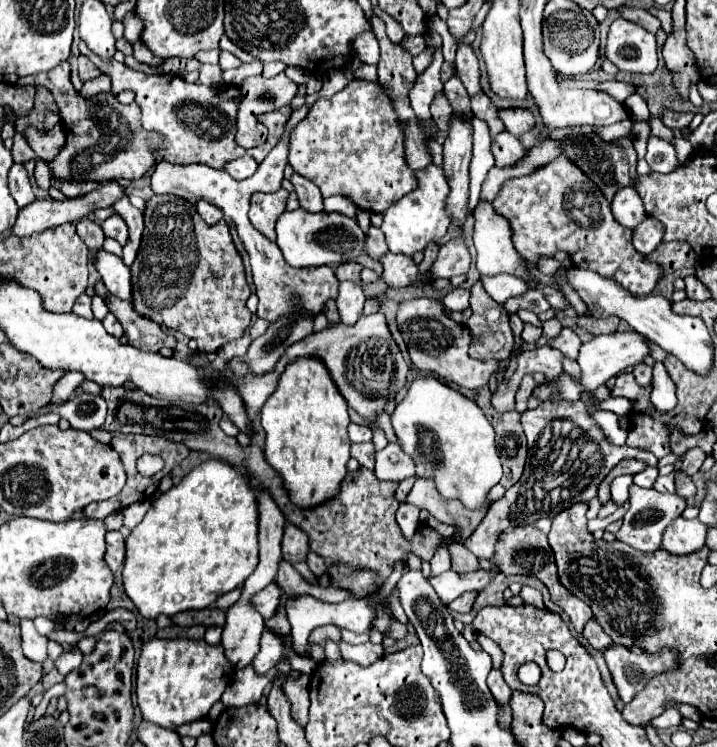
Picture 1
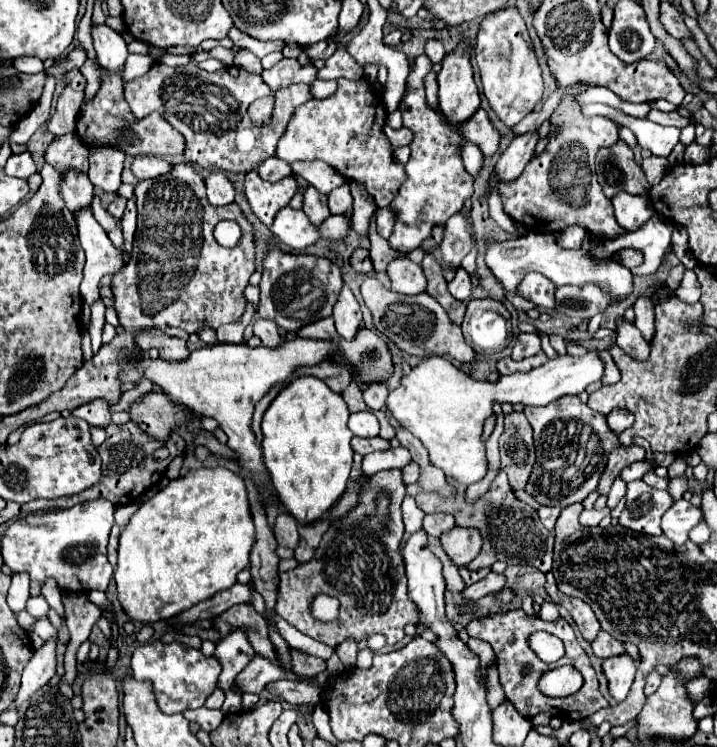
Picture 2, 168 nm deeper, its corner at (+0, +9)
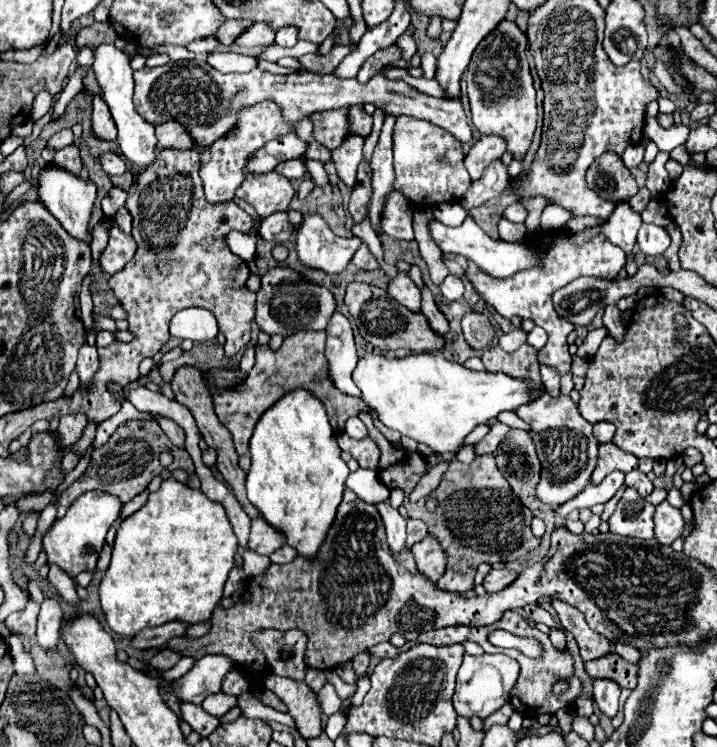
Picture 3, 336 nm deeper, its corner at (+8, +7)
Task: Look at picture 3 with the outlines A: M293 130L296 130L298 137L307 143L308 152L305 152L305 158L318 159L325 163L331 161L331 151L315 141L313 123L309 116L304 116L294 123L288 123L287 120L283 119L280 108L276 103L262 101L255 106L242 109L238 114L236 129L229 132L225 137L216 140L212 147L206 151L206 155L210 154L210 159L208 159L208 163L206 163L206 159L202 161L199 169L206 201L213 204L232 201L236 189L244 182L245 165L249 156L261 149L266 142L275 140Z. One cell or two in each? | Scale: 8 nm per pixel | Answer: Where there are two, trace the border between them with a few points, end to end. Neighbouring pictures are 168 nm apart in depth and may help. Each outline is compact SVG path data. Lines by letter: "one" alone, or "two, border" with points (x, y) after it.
A: one

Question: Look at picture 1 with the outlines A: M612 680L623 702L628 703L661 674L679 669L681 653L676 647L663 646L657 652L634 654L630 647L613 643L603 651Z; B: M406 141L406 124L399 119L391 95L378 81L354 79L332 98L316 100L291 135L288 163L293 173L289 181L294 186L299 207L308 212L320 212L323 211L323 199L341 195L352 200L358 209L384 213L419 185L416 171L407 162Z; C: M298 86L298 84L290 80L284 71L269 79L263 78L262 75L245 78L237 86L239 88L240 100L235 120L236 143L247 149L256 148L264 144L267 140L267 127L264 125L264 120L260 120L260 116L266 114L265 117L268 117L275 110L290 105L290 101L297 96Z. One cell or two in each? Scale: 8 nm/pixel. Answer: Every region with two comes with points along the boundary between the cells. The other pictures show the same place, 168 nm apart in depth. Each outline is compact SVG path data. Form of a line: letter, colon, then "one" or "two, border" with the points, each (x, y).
A: one
B: two, border (293, 173), (301, 174), (309, 179), (317, 187), (323, 198)
C: one

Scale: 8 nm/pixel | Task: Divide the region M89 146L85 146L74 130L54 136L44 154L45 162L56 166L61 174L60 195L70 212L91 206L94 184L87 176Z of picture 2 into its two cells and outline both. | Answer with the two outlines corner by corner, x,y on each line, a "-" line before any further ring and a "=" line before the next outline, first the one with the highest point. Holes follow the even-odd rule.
74,130
64,135
54,136
44,154
45,162
56,166
59,173
76,168
87,173
89,146
85,146
79,134
=
69,168
61,173
59,189
60,195
70,212
75,212
81,207
91,206
93,194
96,192
96,188
87,173
82,173
76,168

